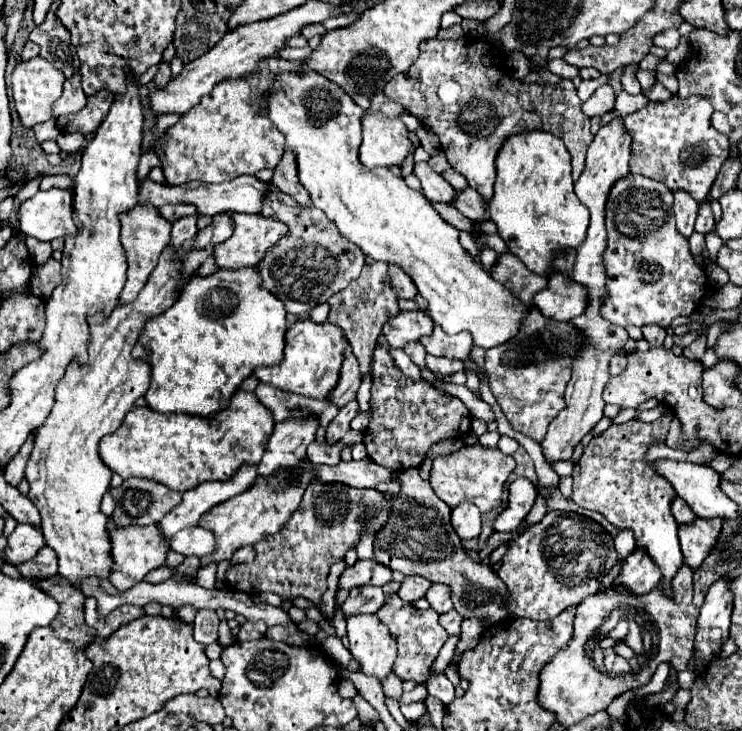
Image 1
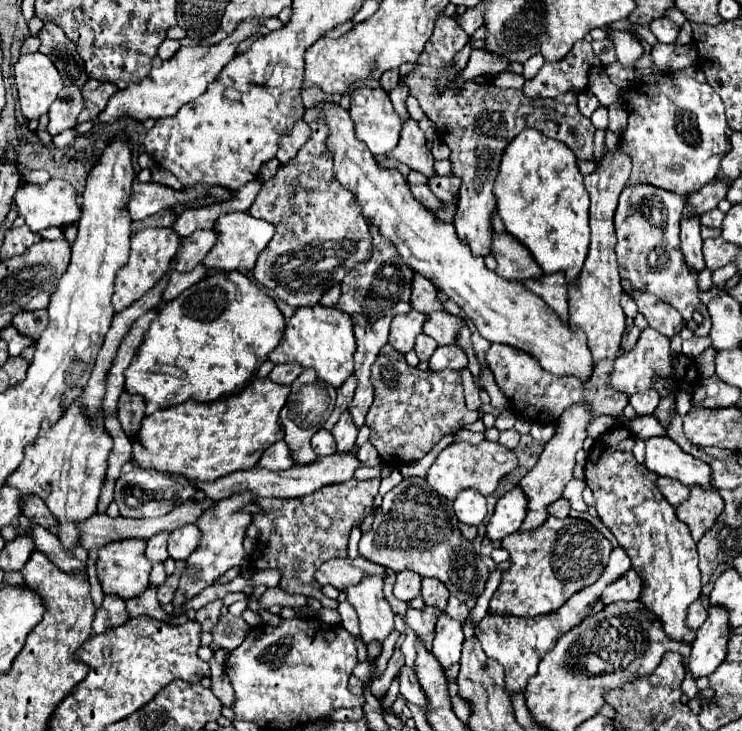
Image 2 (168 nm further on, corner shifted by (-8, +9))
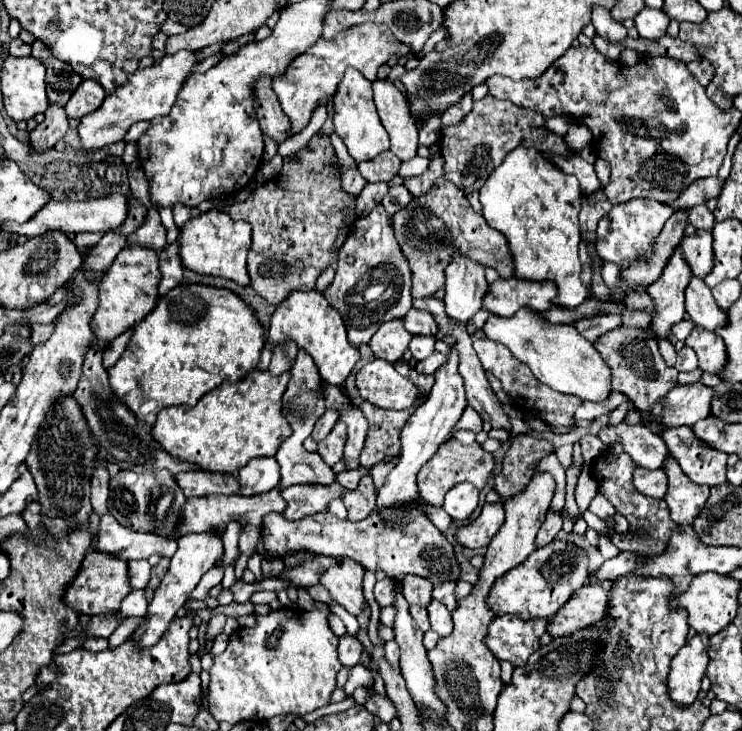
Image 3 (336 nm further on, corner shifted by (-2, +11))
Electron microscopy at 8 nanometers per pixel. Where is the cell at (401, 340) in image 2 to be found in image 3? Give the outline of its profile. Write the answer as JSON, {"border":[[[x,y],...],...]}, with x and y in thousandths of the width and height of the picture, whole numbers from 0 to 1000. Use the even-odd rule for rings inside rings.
{"border":[[[530,436],[530,439],[516,442],[508,450],[508,456],[497,466],[497,475],[503,477],[505,488],[532,497],[535,491],[543,488],[546,477],[551,475],[554,461],[557,458],[549,456],[549,450],[543,447],[543,439],[540,436]]]}

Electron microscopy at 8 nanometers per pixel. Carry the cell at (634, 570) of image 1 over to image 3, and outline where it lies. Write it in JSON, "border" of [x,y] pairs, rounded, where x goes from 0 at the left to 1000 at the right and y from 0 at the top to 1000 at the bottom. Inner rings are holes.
{"border":[[[823,795],[818,798],[791,798],[786,806],[778,806],[770,814],[770,822],[753,833],[753,839],[740,850],[737,866],[751,871],[767,871],[775,863],[783,863],[802,850],[807,850],[818,839],[818,814],[823,806]]]}

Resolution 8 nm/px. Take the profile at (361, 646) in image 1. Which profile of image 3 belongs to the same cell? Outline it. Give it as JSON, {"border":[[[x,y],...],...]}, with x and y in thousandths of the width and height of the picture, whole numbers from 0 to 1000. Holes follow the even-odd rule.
{"border":[[[462,762],[462,765],[457,765],[454,773],[446,773],[446,778],[441,778],[435,784],[430,798],[473,841],[484,841],[489,828],[492,828],[489,808],[487,808],[489,784],[492,784],[492,778],[484,770]]]}

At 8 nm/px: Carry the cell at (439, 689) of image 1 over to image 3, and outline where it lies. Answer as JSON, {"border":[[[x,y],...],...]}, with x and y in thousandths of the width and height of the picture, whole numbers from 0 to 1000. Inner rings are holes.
{"border":[[[581,819],[578,830],[578,847],[581,847],[581,860],[592,869],[592,871],[602,871],[611,863],[611,850],[608,850],[608,839],[602,836],[602,830],[594,822]]]}

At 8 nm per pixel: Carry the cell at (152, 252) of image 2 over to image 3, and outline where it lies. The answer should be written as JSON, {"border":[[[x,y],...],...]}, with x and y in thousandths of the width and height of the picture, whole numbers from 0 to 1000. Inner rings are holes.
{"border":[[[168,338],[147,371],[139,376],[133,387],[133,420],[123,439],[123,450],[128,450],[128,464],[150,469],[163,456],[182,450],[193,434],[198,434],[212,417],[212,387],[214,387],[214,352],[212,343],[195,338]]]}

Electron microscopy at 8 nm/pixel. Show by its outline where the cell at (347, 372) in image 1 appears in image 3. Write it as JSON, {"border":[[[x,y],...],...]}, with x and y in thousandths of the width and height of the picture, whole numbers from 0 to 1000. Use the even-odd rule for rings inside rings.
{"border":[[[441,560],[441,562],[438,562],[438,568],[425,579],[425,587],[422,587],[419,598],[430,606],[435,598],[441,598],[441,595],[443,595],[443,590],[446,590],[446,587],[449,587],[449,581],[454,579],[454,573],[457,573],[454,562],[451,562],[451,560]]]}

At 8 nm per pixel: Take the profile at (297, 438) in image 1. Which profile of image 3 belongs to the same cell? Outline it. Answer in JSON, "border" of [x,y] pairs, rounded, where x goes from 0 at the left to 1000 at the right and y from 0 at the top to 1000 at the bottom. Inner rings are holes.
{"border":[[[346,625],[319,647],[319,655],[322,655],[319,677],[330,680],[349,677],[376,663],[376,636],[371,625]]]}

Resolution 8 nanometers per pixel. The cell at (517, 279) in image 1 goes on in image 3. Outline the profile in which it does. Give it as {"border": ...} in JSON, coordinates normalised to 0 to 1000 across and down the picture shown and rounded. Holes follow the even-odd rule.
{"border":[[[600,242],[586,248],[575,267],[559,269],[551,280],[538,286],[530,294],[527,311],[557,373],[557,409],[581,406],[589,395],[597,395],[602,357],[608,357],[608,346],[616,346],[616,341],[627,352],[646,357],[651,365],[670,368],[678,382],[691,379],[691,357],[683,327],[673,316],[662,313],[654,300],[635,286],[627,264],[608,253]]]}

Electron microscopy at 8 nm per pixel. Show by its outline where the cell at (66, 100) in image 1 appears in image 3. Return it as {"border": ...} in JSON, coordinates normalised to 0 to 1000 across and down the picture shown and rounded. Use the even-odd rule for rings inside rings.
{"border":[[[69,144],[61,152],[61,166],[53,168],[50,176],[39,182],[42,207],[55,212],[55,209],[71,204],[71,198],[88,185],[90,176],[93,176],[93,168],[90,168],[88,149],[82,149],[80,144]]]}

